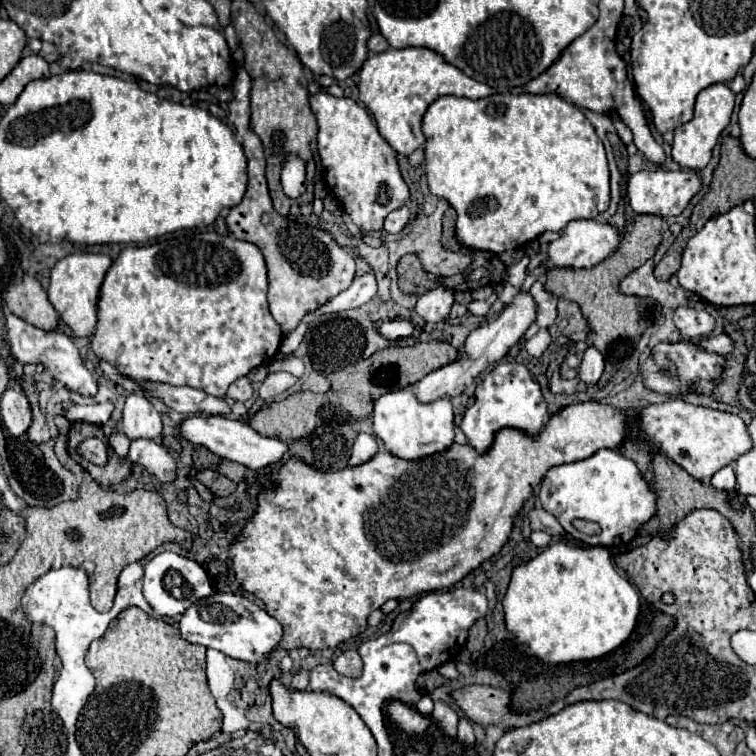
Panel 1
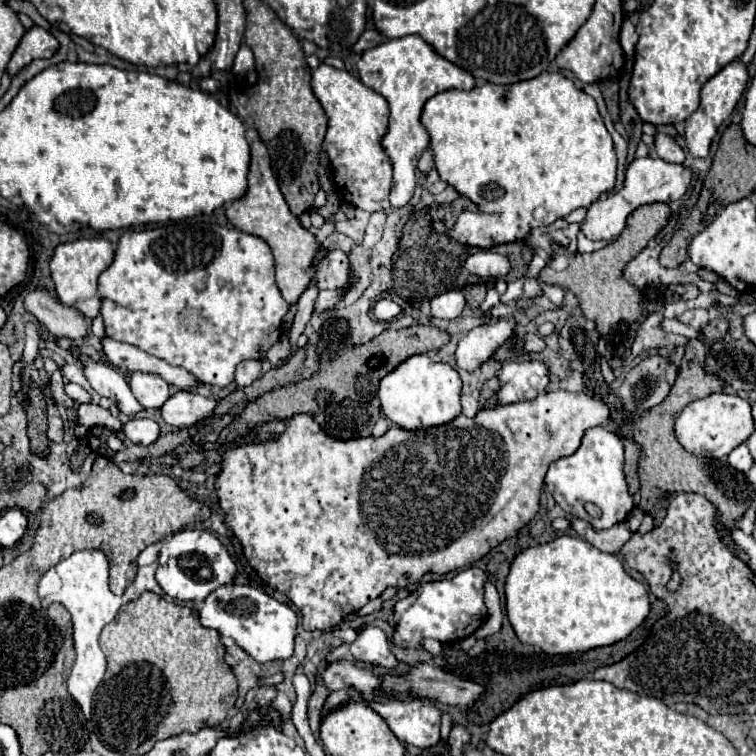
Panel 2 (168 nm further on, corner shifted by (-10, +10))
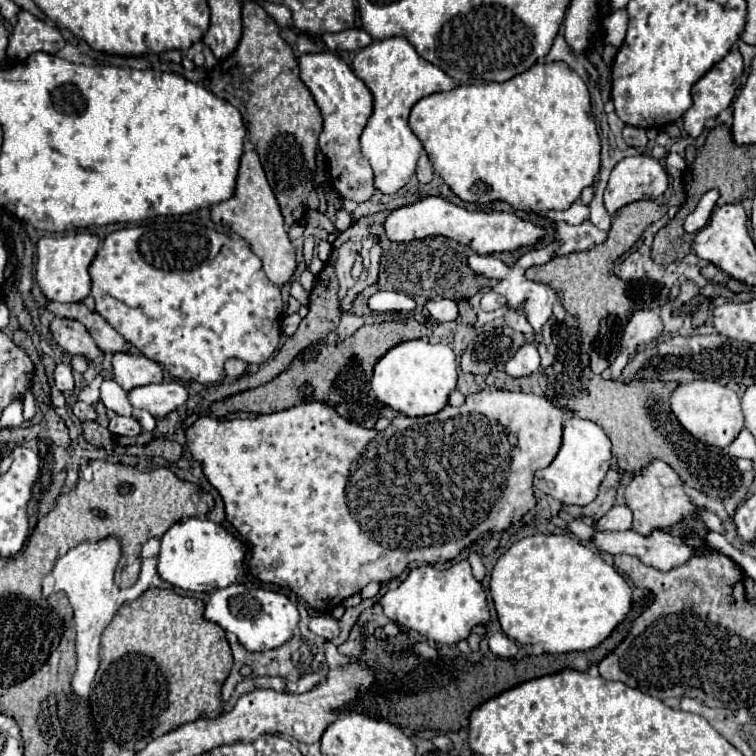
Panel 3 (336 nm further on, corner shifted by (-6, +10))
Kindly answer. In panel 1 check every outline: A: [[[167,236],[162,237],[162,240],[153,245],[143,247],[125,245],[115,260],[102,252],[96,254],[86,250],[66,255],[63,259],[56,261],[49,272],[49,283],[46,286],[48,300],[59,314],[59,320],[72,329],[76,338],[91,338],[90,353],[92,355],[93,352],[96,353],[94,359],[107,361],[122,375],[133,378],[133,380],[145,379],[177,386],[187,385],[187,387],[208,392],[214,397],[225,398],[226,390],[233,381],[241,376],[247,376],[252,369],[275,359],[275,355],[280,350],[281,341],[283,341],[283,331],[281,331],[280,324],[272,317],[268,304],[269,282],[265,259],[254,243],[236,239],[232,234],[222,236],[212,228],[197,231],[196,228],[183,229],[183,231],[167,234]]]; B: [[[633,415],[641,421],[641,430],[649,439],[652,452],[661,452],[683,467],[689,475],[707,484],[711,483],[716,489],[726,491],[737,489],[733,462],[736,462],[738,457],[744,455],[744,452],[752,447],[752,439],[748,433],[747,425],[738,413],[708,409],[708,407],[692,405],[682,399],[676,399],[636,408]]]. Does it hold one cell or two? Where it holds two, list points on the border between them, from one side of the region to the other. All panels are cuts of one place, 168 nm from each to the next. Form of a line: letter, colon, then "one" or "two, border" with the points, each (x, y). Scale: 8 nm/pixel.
A: two, border (113, 259), (99, 285), (95, 303), (97, 318), (91, 337)
B: two, border (732, 464), (722, 466), (711, 477), (710, 482)

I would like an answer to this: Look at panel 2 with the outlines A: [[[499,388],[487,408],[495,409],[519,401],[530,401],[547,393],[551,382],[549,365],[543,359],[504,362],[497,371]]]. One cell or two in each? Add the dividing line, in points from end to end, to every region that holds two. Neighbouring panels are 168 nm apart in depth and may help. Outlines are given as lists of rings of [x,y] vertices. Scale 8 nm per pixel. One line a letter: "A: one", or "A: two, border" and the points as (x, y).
A: one

